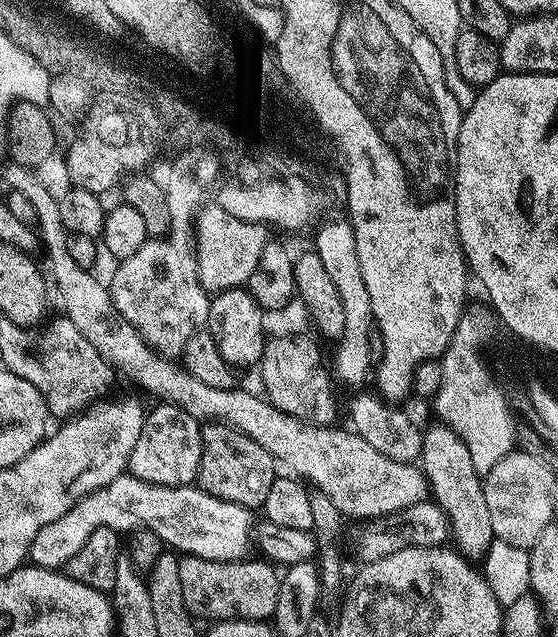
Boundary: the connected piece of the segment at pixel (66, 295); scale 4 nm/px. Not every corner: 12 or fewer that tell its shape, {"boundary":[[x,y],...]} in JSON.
{"boundary":[[21,171],[52,287],[120,375],[259,442],[342,517],[430,499],[416,463],[264,395],[199,382],[115,310],[67,252],[57,196]]}

